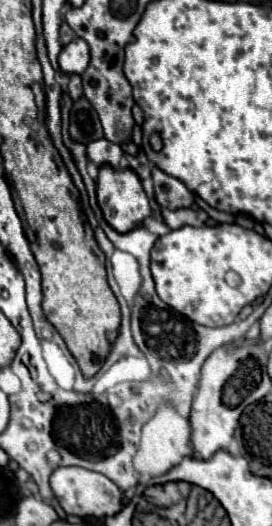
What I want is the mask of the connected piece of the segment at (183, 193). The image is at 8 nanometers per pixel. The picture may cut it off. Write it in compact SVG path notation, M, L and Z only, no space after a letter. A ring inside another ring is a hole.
M153 168L151 176L155 182L155 200L159 206L177 210L177 208L189 208L193 204L195 200L193 192L189 192L187 186L177 178L161 172L159 168Z

